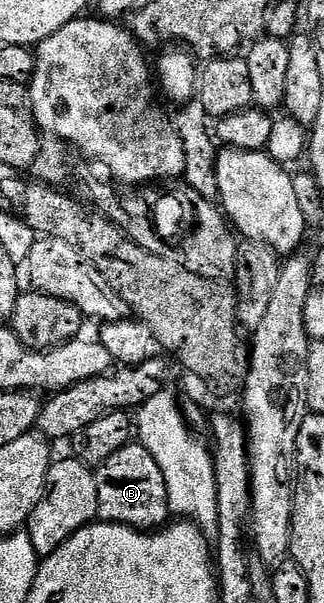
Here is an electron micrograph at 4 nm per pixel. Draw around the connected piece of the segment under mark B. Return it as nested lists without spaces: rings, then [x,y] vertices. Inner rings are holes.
[[[128,444],[116,456],[108,459],[103,466],[94,470],[96,480],[96,500],[98,501],[98,518],[104,522],[113,522],[116,526],[128,526],[135,532],[154,532],[165,527],[171,521],[165,481],[150,454],[139,444]]]

